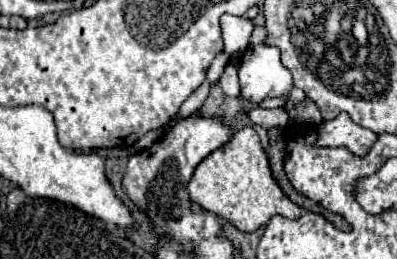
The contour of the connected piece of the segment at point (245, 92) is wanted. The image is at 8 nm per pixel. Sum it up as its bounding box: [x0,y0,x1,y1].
[237,27,293,103]

